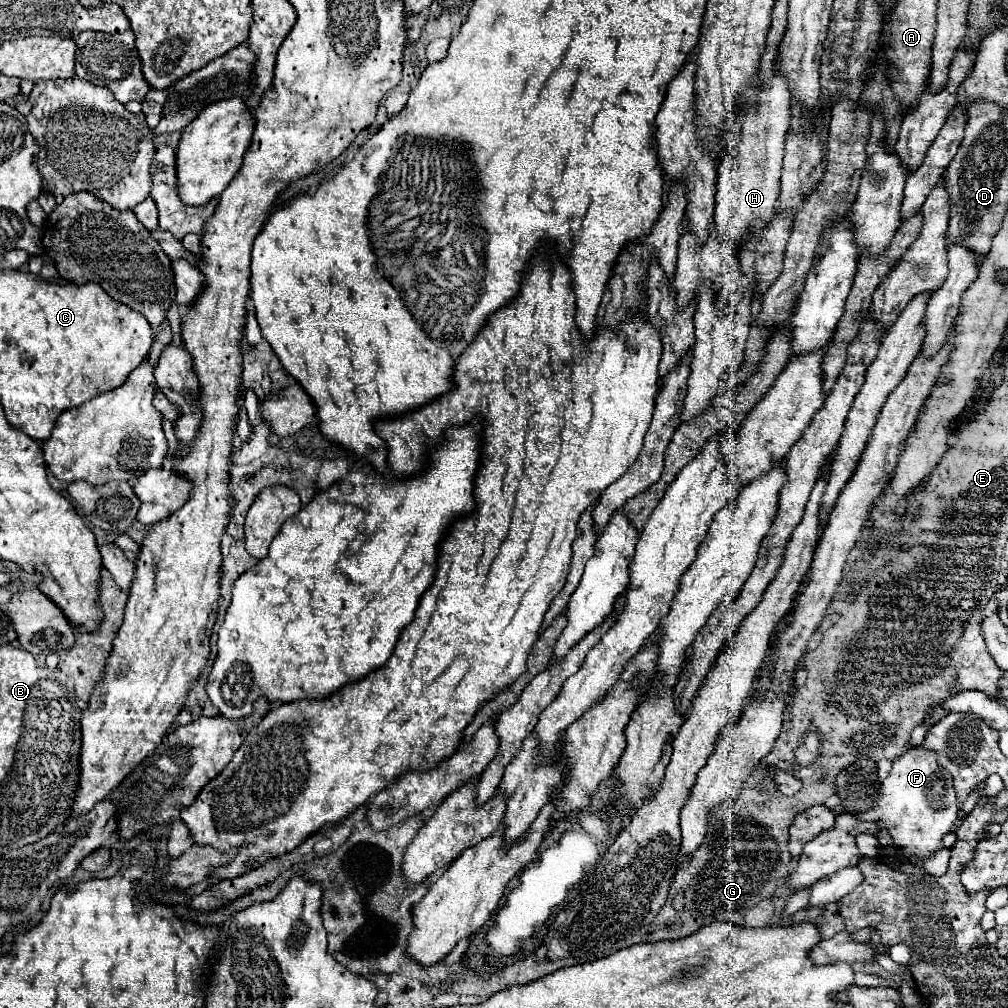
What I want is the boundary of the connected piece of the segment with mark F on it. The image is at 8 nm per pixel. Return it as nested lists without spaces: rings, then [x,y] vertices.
[[[908,745],[892,763],[888,777],[882,783],[882,799],[872,809],[856,815],[860,821],[884,821],[894,845],[924,859],[932,851],[942,849],[942,837],[952,829],[958,819],[958,799],[950,773],[938,765],[938,757],[924,747]]]

